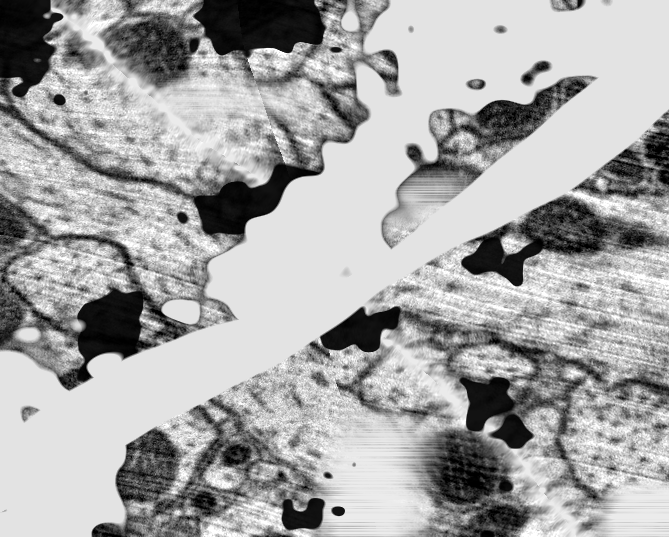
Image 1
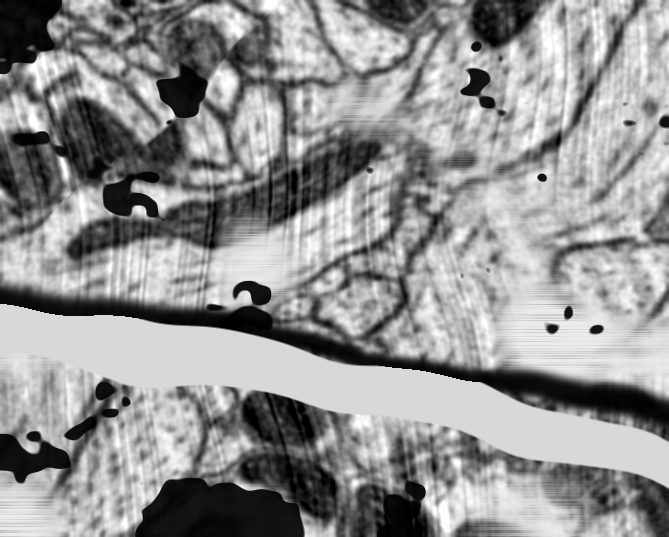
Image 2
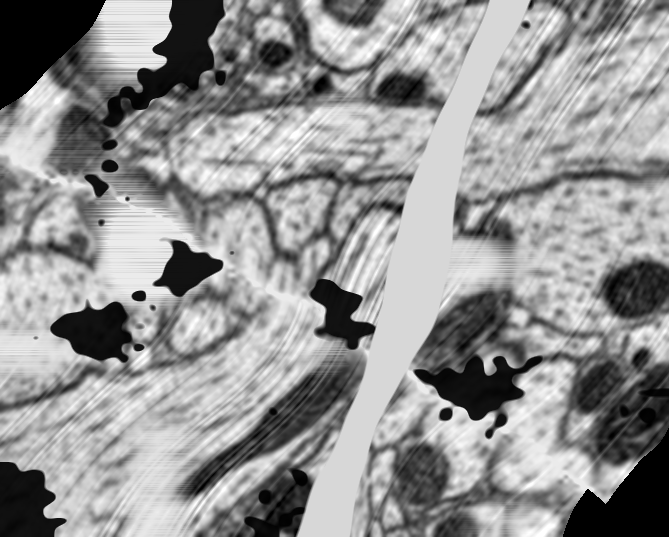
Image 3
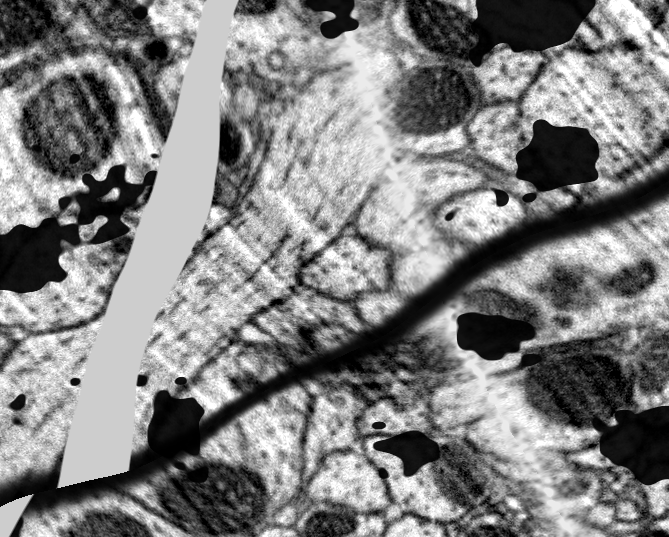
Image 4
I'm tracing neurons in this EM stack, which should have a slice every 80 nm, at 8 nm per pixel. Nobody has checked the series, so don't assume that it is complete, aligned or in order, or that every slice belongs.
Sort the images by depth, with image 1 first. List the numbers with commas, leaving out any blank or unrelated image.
1, 4, 2, 3

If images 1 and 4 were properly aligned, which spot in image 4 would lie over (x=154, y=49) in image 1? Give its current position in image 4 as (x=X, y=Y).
(x=243, y=501)

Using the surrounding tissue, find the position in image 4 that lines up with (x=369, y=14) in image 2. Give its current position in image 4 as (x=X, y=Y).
(x=350, y=515)

